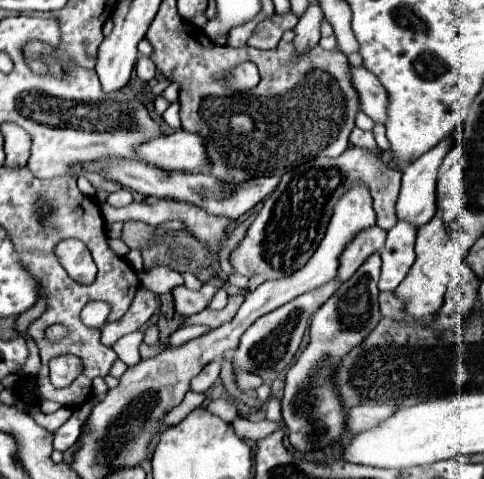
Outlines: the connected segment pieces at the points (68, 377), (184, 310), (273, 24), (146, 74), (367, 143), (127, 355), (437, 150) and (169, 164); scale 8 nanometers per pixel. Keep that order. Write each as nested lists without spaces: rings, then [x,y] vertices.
[[[61,355],[49,362],[49,377],[57,388],[69,386],[81,371],[81,361],[73,355]]]
[[[203,283],[201,289],[197,289],[197,291],[188,289],[185,285],[180,285],[172,290],[175,311],[183,317],[199,313],[207,307],[207,303],[211,301],[215,291],[217,291],[217,287],[211,285],[211,283]]]
[[[291,11],[279,15],[279,13],[273,13],[271,19],[265,19],[257,25],[257,29],[253,31],[251,39],[247,41],[249,47],[257,47],[257,49],[273,49],[277,47],[281,35],[289,29],[293,29],[297,25],[299,17],[293,15]]]
[[[139,57],[137,65],[135,65],[135,73],[137,73],[137,77],[141,81],[145,81],[145,83],[151,81],[155,77],[155,65],[153,65],[153,61],[149,57]]]
[[[359,127],[353,129],[349,141],[355,145],[355,147],[367,147],[367,151],[371,151],[373,155],[379,155],[379,149],[375,147],[375,139],[373,139],[373,133],[371,131],[363,131]]]
[[[143,329],[135,331],[131,335],[125,335],[112,348],[117,353],[118,359],[125,365],[133,367],[141,361],[141,357],[139,357],[139,343],[141,341],[143,341]]]
[[[449,135],[447,139],[443,139],[437,147],[433,147],[431,151],[427,151],[425,155],[421,155],[417,161],[409,163],[403,169],[403,179],[401,179],[401,191],[399,191],[399,199],[397,199],[397,217],[411,223],[415,229],[423,227],[425,223],[429,223],[437,211],[435,207],[435,179],[437,179],[437,169],[443,161],[443,157],[449,153],[449,149],[453,147],[453,135]]]
[[[183,129],[143,143],[137,147],[137,159],[155,163],[155,167],[163,167],[165,171],[197,173],[207,169],[203,139],[197,133],[187,133]]]

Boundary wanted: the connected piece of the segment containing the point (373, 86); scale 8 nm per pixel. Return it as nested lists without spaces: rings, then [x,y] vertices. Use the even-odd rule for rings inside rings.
[[[349,65],[349,71],[351,71],[351,83],[359,95],[359,109],[373,121],[385,123],[387,93],[379,83],[379,79],[365,67]]]

